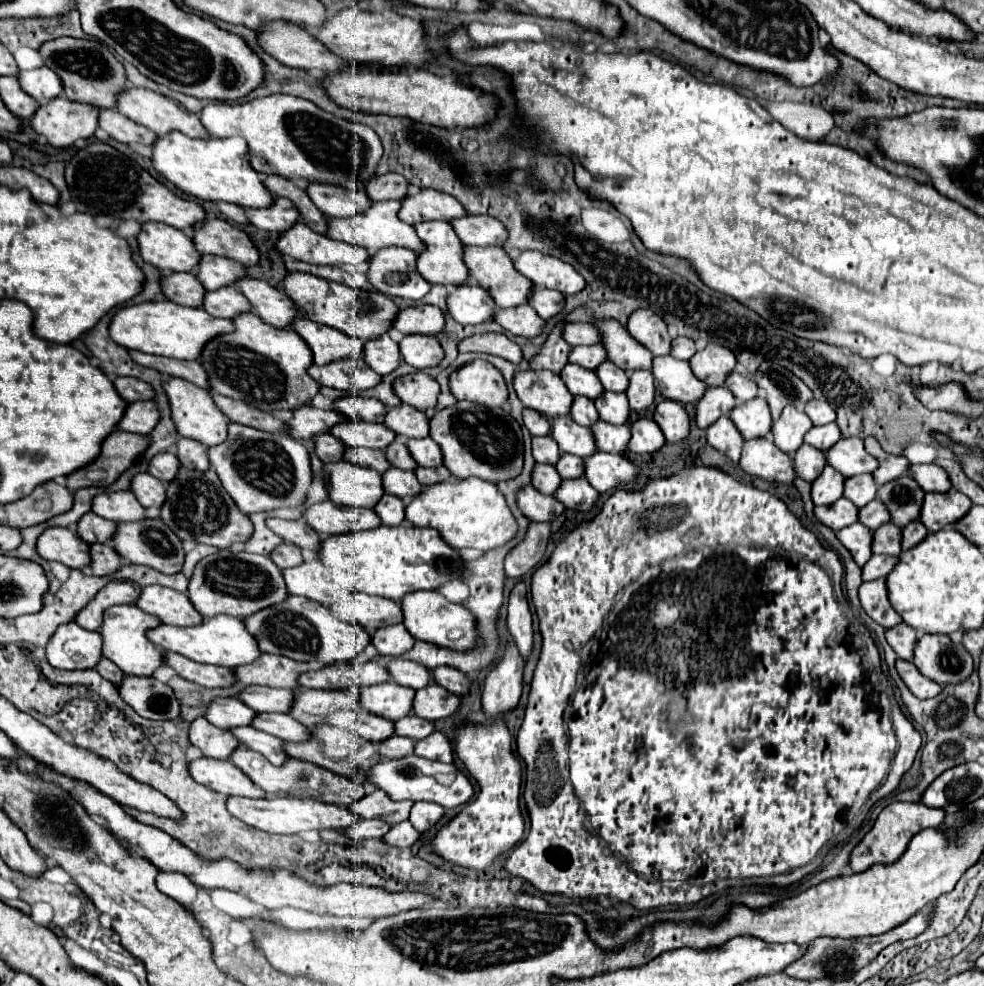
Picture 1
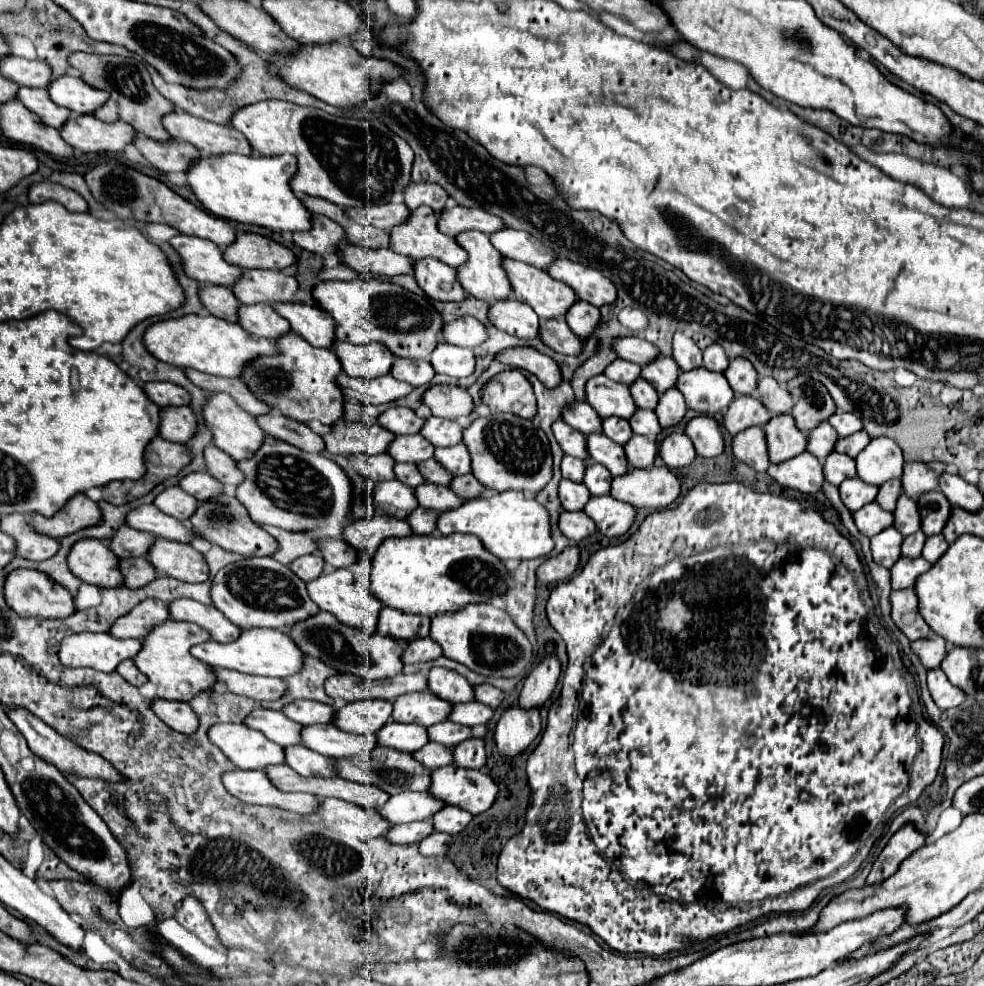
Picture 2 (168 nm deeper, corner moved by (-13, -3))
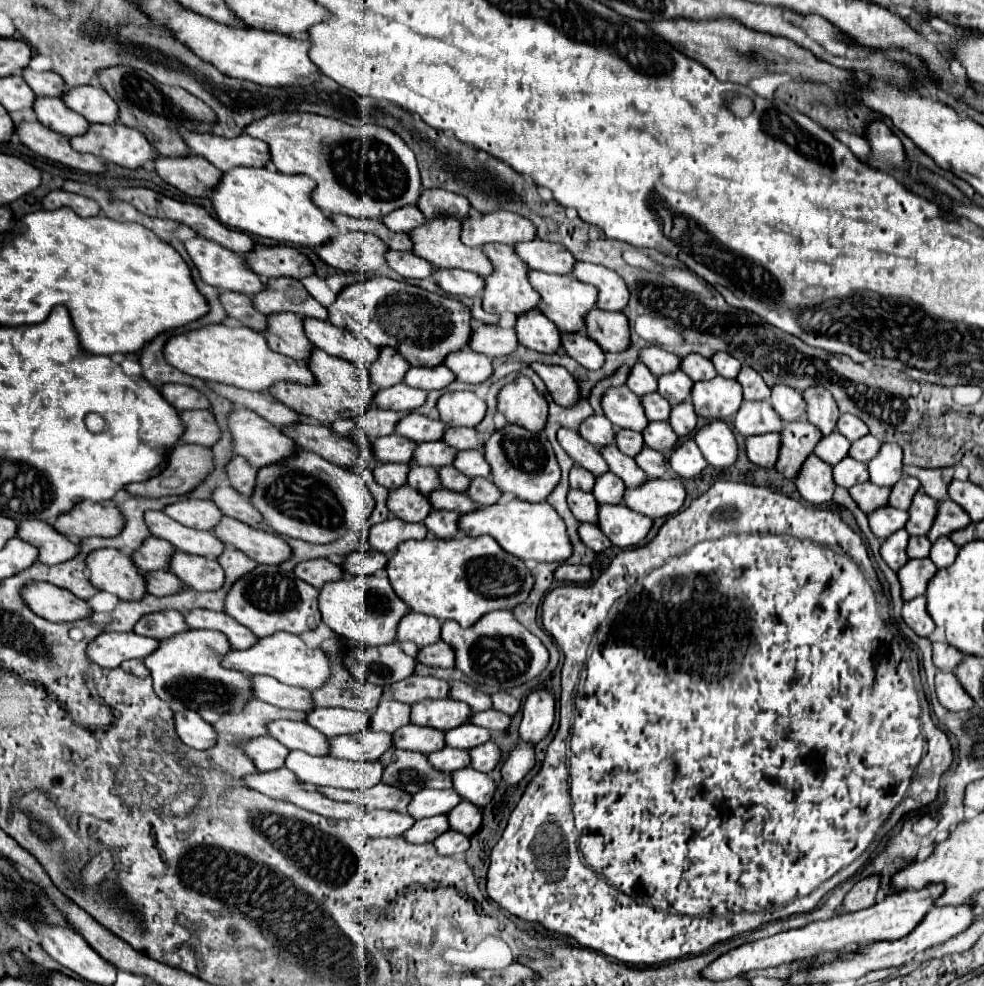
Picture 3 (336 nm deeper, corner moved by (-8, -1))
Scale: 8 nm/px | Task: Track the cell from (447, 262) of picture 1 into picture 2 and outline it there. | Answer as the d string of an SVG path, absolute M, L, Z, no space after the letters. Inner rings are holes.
M462 231L454 239L468 253L466 263L456 267L456 279L464 287L464 291L468 291L470 295L474 295L476 299L480 299L484 303L494 303L498 299L510 297L512 289L508 285L508 279L504 277L504 269L500 269L502 255L492 247L488 235L480 233L480 231Z

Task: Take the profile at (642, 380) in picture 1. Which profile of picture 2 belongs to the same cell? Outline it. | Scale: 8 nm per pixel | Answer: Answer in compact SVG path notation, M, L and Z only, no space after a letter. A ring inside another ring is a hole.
M674 387L664 391L658 399L658 405L656 405L654 413L656 413L662 427L672 427L672 425L680 423L684 413L686 413L686 403L684 403L682 393Z

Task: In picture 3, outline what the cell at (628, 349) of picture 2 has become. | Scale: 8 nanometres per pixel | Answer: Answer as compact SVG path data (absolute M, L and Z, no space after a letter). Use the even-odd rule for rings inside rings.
M657 345L647 347L641 351L641 361L647 363L647 367L651 369L651 373L655 377L665 375L665 373L673 373L681 367L681 357L675 353L669 353Z

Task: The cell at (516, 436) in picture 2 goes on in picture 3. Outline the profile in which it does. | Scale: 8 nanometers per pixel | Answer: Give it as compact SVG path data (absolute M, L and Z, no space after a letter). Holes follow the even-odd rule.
M507 425L495 431L485 441L485 459L491 463L491 479L503 493L513 493L515 497L531 503L545 501L561 479L561 469L555 459L553 447L539 433L531 433L519 425Z

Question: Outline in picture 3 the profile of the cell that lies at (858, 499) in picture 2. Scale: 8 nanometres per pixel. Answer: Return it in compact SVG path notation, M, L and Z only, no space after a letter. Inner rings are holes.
M861 483L857 487L851 487L849 493L865 513L873 513L889 505L891 487L879 487L875 483Z

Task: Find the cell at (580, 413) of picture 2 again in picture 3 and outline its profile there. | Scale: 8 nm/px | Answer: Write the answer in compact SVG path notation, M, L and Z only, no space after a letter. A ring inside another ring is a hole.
M593 415L589 417L581 429L579 429L581 437L587 439L589 443L597 445L597 447L607 447L615 443L615 435L617 431L613 429L613 425L603 417L603 415Z

